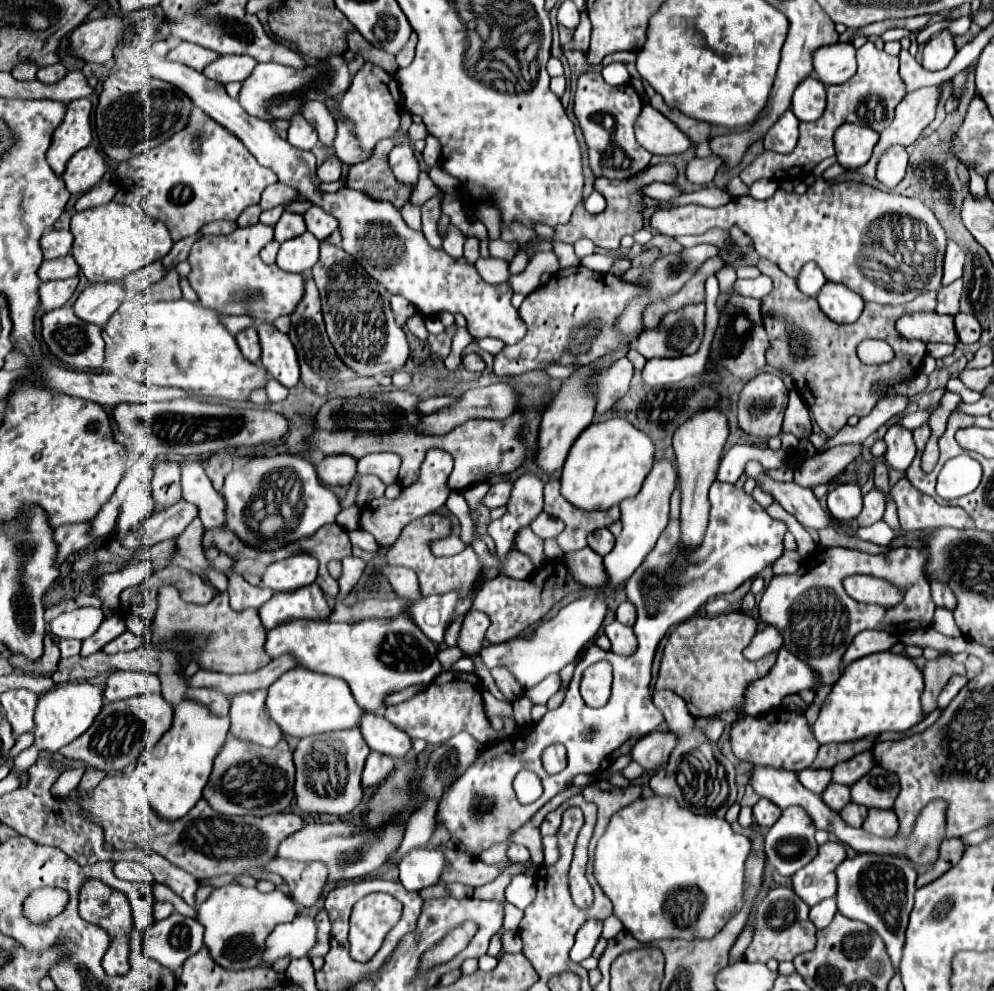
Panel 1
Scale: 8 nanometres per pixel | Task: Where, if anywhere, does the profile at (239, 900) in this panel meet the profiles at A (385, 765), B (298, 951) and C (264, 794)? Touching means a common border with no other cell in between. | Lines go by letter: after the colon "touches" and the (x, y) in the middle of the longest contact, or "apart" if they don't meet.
A: apart
B: touches (270, 933)
C: apart

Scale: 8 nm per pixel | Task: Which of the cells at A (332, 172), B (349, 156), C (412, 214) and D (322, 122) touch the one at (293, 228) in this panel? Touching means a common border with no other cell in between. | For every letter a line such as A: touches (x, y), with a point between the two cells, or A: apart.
A: apart
B: apart
C: apart
D: apart

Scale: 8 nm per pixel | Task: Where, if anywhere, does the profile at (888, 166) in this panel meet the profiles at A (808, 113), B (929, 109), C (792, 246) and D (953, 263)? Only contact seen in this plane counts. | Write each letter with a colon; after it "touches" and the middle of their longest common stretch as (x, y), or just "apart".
A: apart
B: touches (883, 154)
C: touches (886, 189)
D: apart

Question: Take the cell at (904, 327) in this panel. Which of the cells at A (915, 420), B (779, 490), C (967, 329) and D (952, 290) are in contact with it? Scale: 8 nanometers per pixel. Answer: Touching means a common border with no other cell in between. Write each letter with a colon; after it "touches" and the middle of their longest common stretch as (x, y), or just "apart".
A: apart
B: apart
C: touches (954, 330)
D: touches (943, 314)

